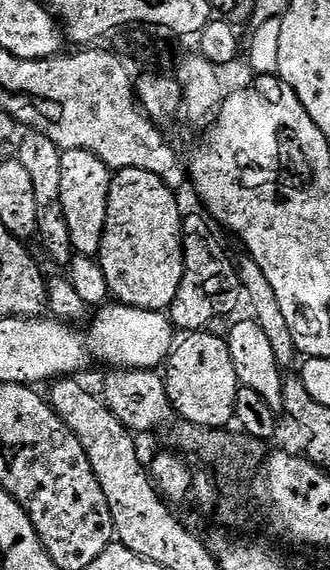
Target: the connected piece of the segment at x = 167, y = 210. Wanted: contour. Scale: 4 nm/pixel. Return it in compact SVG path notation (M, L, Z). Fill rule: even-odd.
M123 169L110 178L107 221L103 229L99 262L103 277L107 277L110 296L116 302L148 311L164 312L175 301L175 293L179 293L185 272L185 258L181 248L183 210L177 204L177 198L170 187L165 187L163 181L155 177L155 173L147 173L147 169Z

